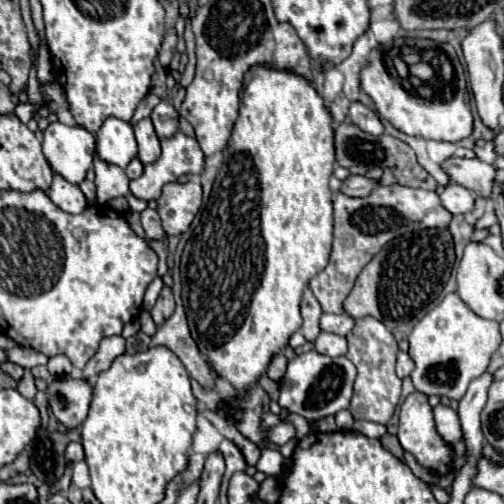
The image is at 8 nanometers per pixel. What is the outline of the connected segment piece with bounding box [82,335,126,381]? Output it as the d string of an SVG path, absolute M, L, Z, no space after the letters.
M112 335L112 337L106 337L102 343L100 343L100 349L96 351L96 355L86 363L86 367L82 369L82 377L92 381L98 377L100 371L106 371L106 367L110 367L110 363L124 353L124 343L126 339L122 335Z

